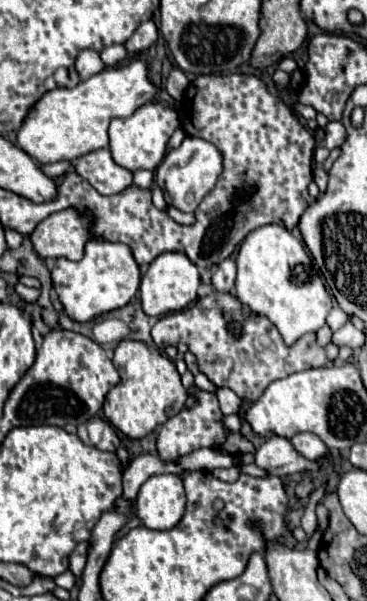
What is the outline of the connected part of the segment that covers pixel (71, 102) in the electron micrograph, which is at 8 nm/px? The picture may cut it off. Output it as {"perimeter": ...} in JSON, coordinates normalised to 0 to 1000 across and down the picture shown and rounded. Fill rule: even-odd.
{"perimeter":[[[360,101],[338,111],[289,111],[278,121],[223,135],[196,148],[125,151],[93,181],[60,201],[44,238],[104,271],[196,268],[245,251],[294,245],[294,208],[311,195],[354,195],[376,178],[403,171],[425,158],[425,145],[403,131],[398,105]]]}

